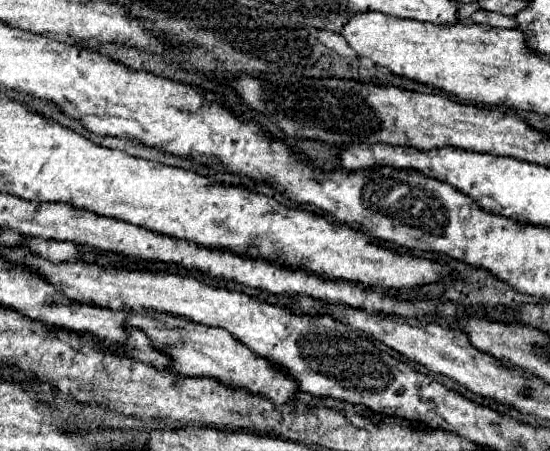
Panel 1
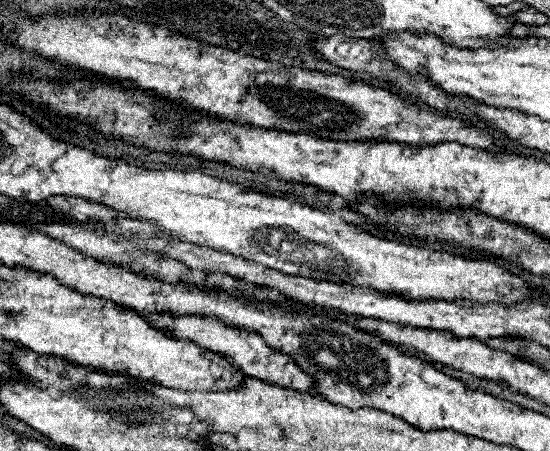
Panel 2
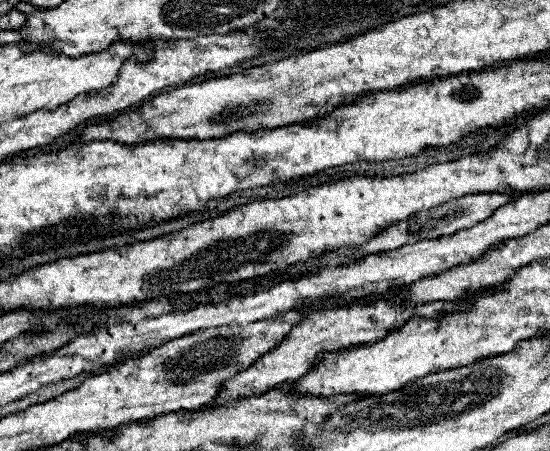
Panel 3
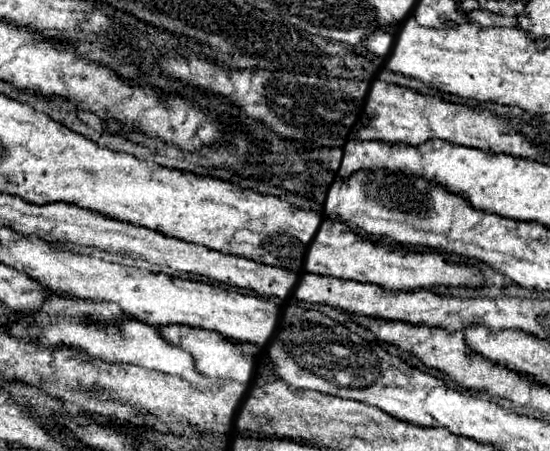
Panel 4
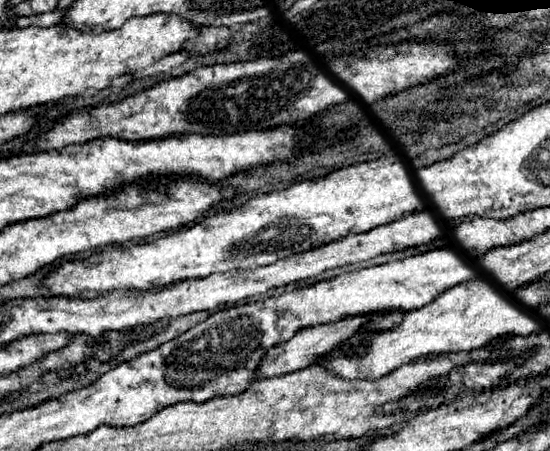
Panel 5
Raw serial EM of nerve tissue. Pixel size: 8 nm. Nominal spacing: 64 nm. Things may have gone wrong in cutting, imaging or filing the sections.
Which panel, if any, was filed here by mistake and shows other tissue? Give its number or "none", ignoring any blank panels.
none

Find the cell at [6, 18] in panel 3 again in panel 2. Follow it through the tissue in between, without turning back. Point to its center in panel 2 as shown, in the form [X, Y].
[533, 16]

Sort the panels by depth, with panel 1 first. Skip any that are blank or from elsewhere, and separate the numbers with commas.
1, 4, 5, 2, 3

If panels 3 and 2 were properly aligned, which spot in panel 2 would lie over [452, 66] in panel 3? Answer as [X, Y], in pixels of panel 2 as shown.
[97, 66]

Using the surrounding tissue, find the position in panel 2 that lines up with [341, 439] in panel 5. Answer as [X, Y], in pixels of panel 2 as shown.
[215, 446]

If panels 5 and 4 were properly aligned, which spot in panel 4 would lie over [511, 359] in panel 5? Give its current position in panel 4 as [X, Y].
[64, 376]

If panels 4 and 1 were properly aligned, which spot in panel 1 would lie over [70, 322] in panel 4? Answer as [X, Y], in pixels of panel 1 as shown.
[62, 319]

